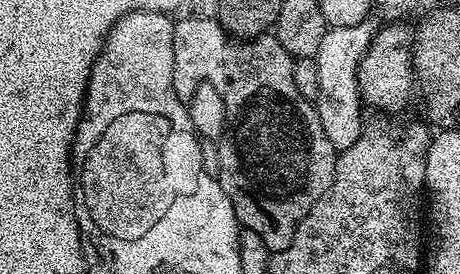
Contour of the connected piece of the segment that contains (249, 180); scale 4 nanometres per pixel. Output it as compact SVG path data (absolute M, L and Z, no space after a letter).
M216 17L209 18L177 18L173 24L174 28L174 56L175 68L173 69L173 87L175 88L175 96L179 96L179 100L188 104L191 96L195 96L195 88L199 88L199 84L204 82L211 83L215 88L219 88L219 96L223 96L223 104L227 104L227 124L225 125L225 136L218 145L219 154L219 174L217 181L221 183L223 192L227 196L227 200L231 200L231 208L235 208L235 216L238 223L244 229L256 232L263 239L263 244L267 244L270 252L286 250L291 244L291 240L295 236L295 228L299 228L299 224L303 220L303 216L307 216L307 212L315 205L318 200L331 188L331 180L335 172L335 164L337 163L337 155L339 151L334 148L327 140L327 135L323 132L323 125L319 120L319 112L314 103L308 102L303 96L299 96L299 88L295 88L295 76L293 75L293 63L295 61L293 55L277 42L276 37L262 36L260 38L251 38L248 40L238 40L232 34L226 32L221 27Z

